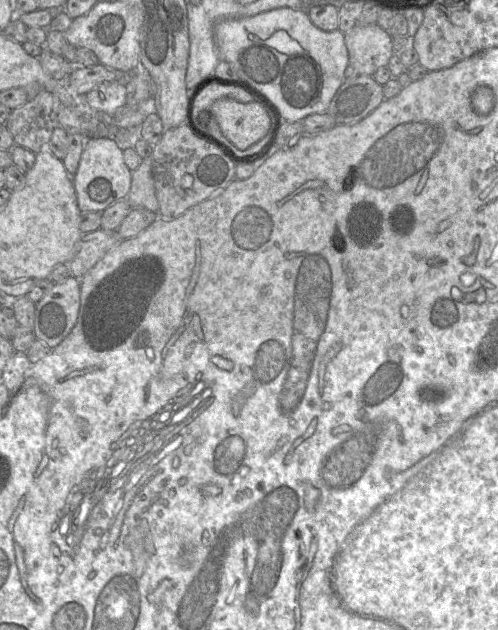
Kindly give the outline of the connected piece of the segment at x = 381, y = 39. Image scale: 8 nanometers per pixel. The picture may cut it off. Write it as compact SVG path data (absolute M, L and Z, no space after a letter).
M377 24L356 25L344 34L349 53L349 65L358 71L358 75L372 76L379 68L387 67L394 54L392 36L387 30Z

